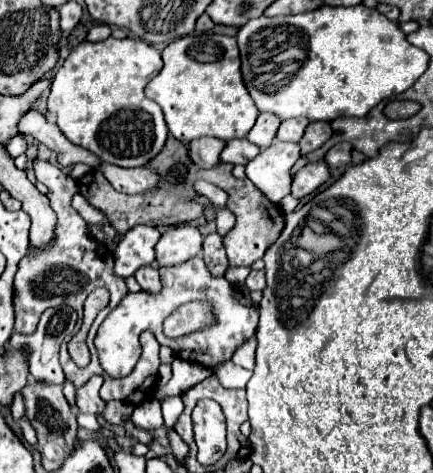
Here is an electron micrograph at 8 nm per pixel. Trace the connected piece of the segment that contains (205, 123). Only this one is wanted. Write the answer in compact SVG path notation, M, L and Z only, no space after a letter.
M201 33L175 39L163 49L163 63L159 75L147 83L145 95L159 103L175 139L185 143L199 137L241 139L255 125L257 109L241 79L235 37Z

